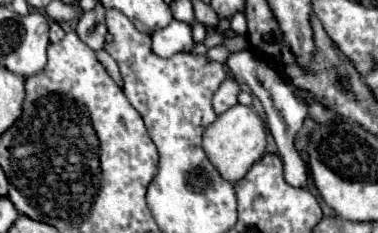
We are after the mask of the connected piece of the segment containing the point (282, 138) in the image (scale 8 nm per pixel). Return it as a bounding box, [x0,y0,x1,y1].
[228,51,308,187]

